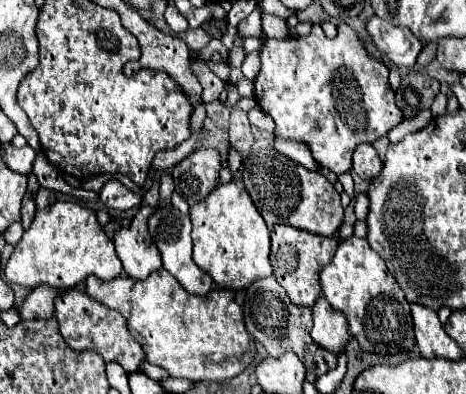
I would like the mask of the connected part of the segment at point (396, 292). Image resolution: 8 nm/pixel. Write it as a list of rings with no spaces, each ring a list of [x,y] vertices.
[[[351,235],[349,239],[339,241],[331,263],[323,267],[319,277],[323,295],[337,311],[347,317],[349,331],[353,337],[357,337],[363,351],[397,355],[415,347],[413,319],[405,293],[387,271],[385,261],[369,247],[367,239]]]

